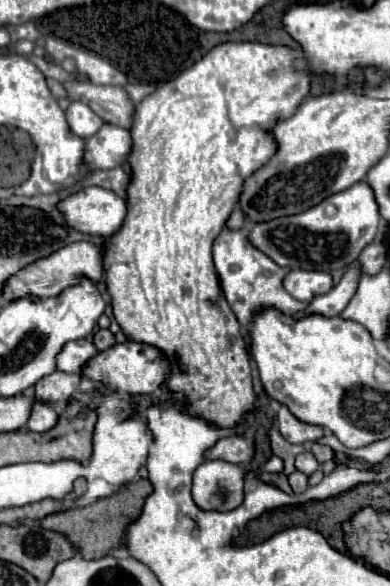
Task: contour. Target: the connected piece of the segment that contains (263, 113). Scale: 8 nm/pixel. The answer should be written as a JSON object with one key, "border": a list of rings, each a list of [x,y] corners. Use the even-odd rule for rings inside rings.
{"border":[[[229,41],[229,43],[221,43],[221,45],[213,47],[201,61],[197,61],[195,65],[185,69],[177,79],[161,83],[151,95],[147,95],[141,103],[137,103],[135,111],[133,111],[133,119],[131,119],[131,127],[129,127],[133,147],[131,147],[131,153],[127,159],[127,163],[131,165],[131,177],[129,177],[129,185],[125,191],[127,193],[127,215],[125,215],[121,229],[105,241],[105,245],[107,245],[107,251],[103,255],[105,271],[107,271],[105,287],[107,287],[107,293],[111,295],[111,307],[113,307],[115,321],[119,323],[125,337],[131,341],[147,343],[151,347],[161,349],[165,353],[165,357],[173,363],[171,379],[163,387],[173,393],[181,391],[183,395],[187,395],[187,401],[195,405],[195,411],[199,411],[199,417],[203,417],[207,423],[211,423],[217,429],[233,429],[235,425],[241,425],[245,421],[245,415],[255,411],[257,399],[255,399],[253,383],[251,383],[251,365],[249,365],[249,353],[245,347],[245,337],[241,333],[241,325],[239,325],[235,313],[231,311],[231,307],[219,287],[219,277],[215,273],[213,259],[211,259],[211,245],[213,245],[215,237],[223,231],[223,225],[239,199],[239,191],[243,189],[243,179],[247,175],[255,173],[275,153],[275,141],[271,139],[271,135],[267,135],[267,131],[275,125],[275,121],[287,119],[295,113],[295,107],[309,93],[309,81],[311,81],[311,77],[307,73],[307,63],[299,51],[291,51],[291,49],[285,49],[279,45]]]}

